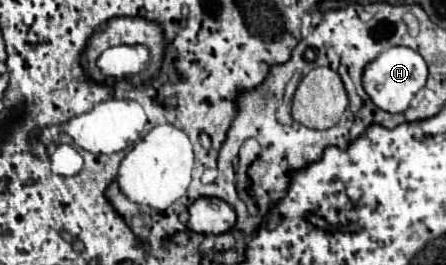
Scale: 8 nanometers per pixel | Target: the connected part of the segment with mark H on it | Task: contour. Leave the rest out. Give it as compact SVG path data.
M392 46L364 66L362 86L370 96L370 100L380 110L386 110L390 114L400 114L408 108L414 94L426 84L426 78L428 78L428 68L424 58L418 52L404 46Z

